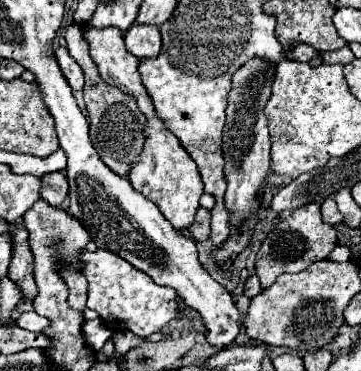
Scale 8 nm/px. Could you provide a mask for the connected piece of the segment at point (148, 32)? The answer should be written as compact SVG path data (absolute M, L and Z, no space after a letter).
M133 24L125 32L125 48L137 58L155 58L161 50L161 34L157 26Z

